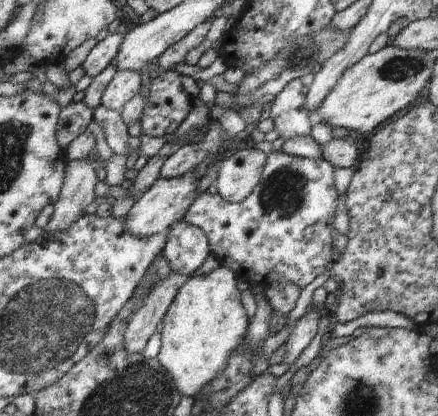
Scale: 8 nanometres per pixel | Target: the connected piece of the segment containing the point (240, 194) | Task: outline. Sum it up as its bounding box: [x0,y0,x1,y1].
[217,147,268,203]

